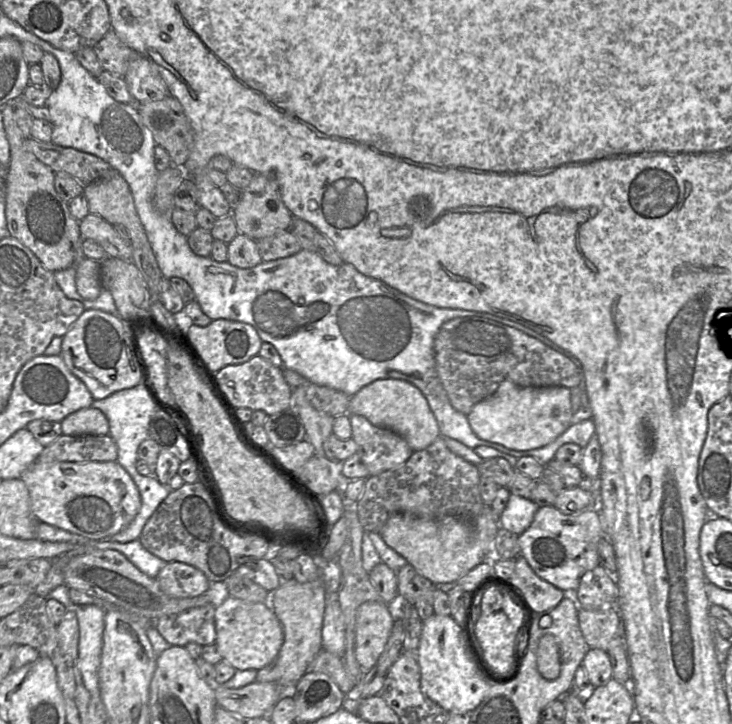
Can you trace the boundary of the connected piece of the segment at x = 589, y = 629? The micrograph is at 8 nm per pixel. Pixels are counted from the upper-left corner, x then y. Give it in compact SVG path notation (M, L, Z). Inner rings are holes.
M616 605L600 610L579 608L578 620L590 648L607 651L611 641L622 636L622 620Z

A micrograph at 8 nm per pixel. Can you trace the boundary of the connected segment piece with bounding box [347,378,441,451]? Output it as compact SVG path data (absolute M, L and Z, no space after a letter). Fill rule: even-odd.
M383 378L364 386L350 399L348 415L364 416L372 424L402 436L414 451L430 446L439 436L437 420L423 393L405 380Z

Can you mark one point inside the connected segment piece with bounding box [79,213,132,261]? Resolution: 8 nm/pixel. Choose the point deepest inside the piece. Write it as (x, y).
(93, 227)

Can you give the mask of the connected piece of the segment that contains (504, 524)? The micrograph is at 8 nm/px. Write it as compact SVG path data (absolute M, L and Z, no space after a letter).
M511 494L499 517L499 526L520 535L531 525L538 509L539 506L532 500Z

